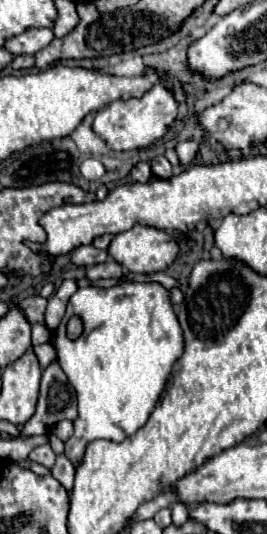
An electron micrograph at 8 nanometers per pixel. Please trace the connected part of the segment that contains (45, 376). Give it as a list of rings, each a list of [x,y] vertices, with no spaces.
[[[52,360],[42,372],[36,414],[24,424],[20,436],[46,434],[60,420],[74,420],[76,416],[76,392],[64,376],[60,364]]]

